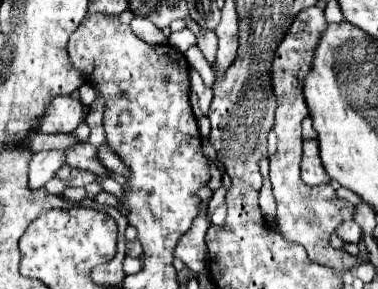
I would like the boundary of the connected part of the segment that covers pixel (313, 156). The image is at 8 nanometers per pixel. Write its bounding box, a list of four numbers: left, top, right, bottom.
[301,139,331,185]

